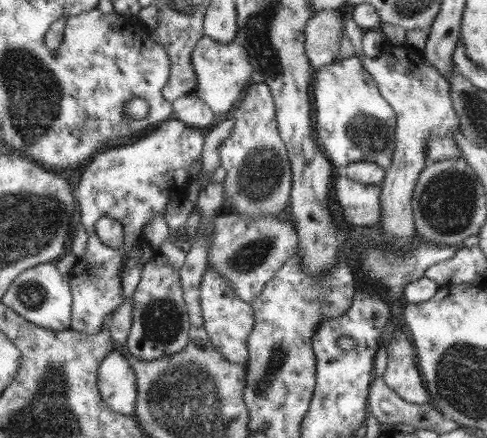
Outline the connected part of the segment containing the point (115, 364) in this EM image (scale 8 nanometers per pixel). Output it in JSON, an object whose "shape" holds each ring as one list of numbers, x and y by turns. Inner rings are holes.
{"shape":[[113,350,98,367,98,390,105,404,114,412,130,417,136,407,136,373,129,360]]}

